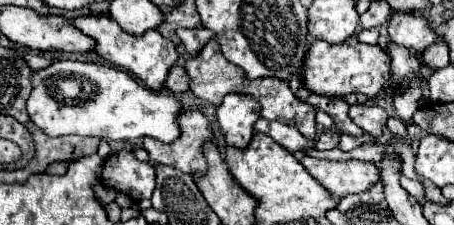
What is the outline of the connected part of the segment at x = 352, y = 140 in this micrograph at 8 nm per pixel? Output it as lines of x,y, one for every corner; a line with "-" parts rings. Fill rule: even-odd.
364,133
364,135
358,135
358,137
354,137
354,135
342,135
342,139
340,139
340,149
342,151
352,151
354,147
360,147
360,145
366,145
368,143
368,139
374,139
370,133

